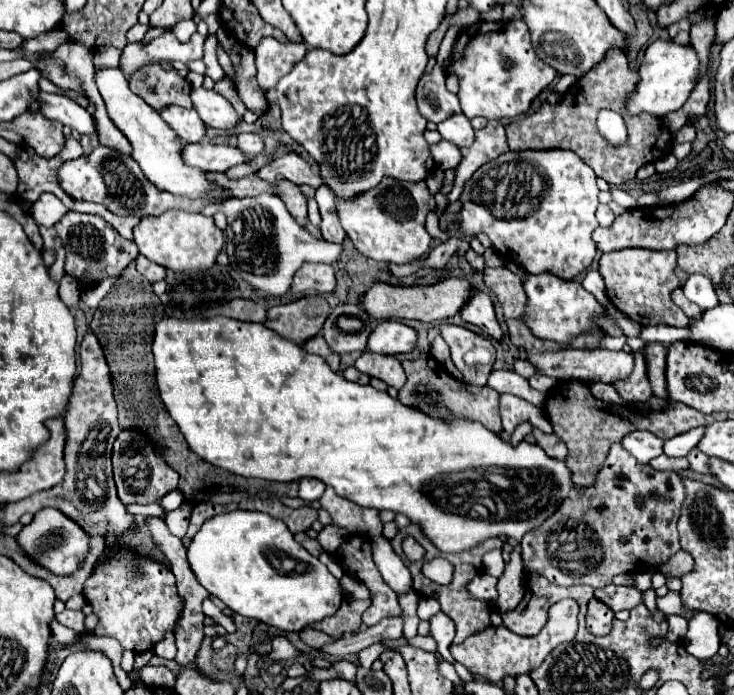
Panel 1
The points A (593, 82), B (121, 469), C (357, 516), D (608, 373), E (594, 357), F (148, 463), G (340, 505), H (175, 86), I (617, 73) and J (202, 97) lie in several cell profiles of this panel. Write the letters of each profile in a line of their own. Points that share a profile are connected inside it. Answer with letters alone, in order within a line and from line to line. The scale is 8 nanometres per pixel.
A I
B F
C G
D E
H
J

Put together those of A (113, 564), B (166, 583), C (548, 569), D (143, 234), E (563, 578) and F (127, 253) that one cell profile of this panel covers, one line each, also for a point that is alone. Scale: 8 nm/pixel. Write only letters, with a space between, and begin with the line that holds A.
A B
C E
D
F

